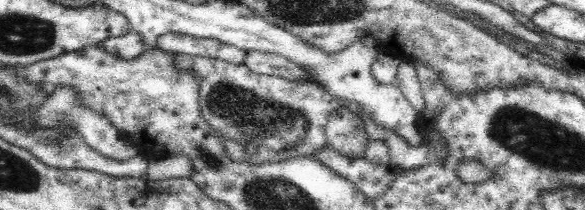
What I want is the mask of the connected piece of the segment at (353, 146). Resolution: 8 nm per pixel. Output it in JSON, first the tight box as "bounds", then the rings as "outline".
{"bounds":[326,107,369,157],"outline":[[[339,107],[328,117],[326,143],[341,155],[364,157],[369,141],[364,120],[350,109]]]}

